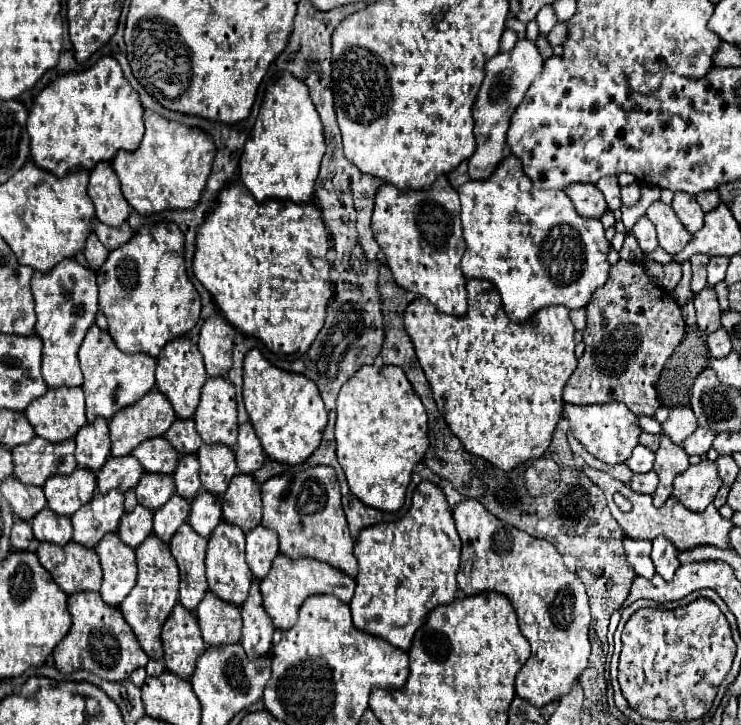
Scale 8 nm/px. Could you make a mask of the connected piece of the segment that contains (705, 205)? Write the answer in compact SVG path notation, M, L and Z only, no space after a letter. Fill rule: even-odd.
M711 190L711 192L701 192L701 194L697 194L695 198L697 198L697 202L699 202L699 206L701 206L703 212L711 212L711 210L715 210L717 204L719 204L719 194L713 192L713 190Z

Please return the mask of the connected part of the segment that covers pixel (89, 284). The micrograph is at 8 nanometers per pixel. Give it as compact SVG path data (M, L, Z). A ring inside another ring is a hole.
M65 258L53 270L41 274L33 272L31 290L35 298L37 324L35 334L43 340L43 366L41 374L49 388L81 386L83 376L79 368L77 350L85 338L87 328L95 322L97 314L97 282L95 272L77 264L73 258Z

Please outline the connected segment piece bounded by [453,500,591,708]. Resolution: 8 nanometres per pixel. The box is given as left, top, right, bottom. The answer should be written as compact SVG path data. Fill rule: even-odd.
M461 500L453 518L463 542L459 588L467 596L485 590L507 594L519 616L519 628L531 644L533 656L517 676L517 696L537 708L559 700L585 670L591 652L589 598L581 578L565 570L563 556L553 544L501 522L477 500Z

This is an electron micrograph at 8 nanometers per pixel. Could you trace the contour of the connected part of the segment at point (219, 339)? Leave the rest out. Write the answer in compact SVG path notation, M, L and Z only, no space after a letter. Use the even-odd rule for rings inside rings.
M213 314L203 322L197 346L205 358L209 376L227 376L231 368L233 338L235 328L225 322L221 314Z

